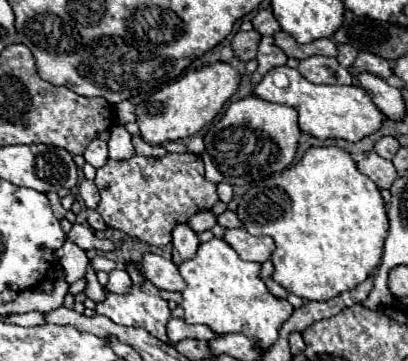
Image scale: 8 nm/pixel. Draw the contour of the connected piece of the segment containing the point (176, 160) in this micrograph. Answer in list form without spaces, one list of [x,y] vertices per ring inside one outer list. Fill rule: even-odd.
[[[167,153],[161,159],[139,155],[127,161],[109,159],[97,169],[95,185],[101,195],[97,211],[107,227],[155,247],[165,247],[171,241],[173,227],[179,225],[179,221],[187,221],[199,207],[211,209],[219,201],[217,187],[203,177],[201,157],[193,153]]]

